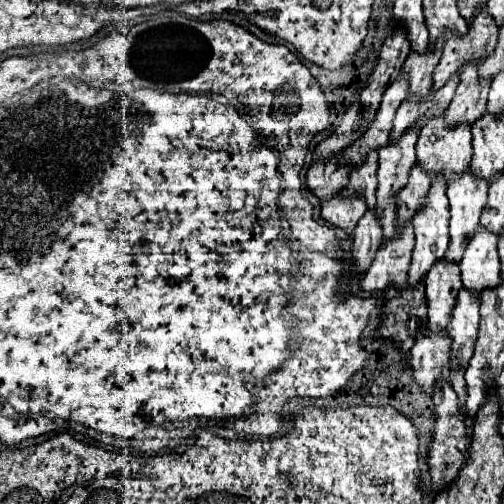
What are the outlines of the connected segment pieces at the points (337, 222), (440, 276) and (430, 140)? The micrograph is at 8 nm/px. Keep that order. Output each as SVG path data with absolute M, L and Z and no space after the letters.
M341 192L331 196L329 200L321 202L321 216L331 222L333 226L339 226L347 232L353 232L353 226L361 218L361 214L367 210L367 204L361 194L343 196Z
M441 258L431 266L429 274L425 276L425 294L429 306L429 326L433 326L433 330L447 328L449 314L453 310L453 298L457 298L457 290L461 286L463 284L457 262Z
M433 116L419 132L417 138L417 160L425 170L435 174L443 170L445 180L455 178L471 162L471 126L457 124L447 126L445 116Z

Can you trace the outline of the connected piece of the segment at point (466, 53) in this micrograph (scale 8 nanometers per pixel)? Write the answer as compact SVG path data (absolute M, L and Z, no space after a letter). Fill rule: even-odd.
M485 6L477 8L475 16L469 22L467 34L451 34L445 42L441 62L435 68L433 90L441 88L449 76L471 60L483 60L493 52L497 42L497 24L495 18L487 12Z

